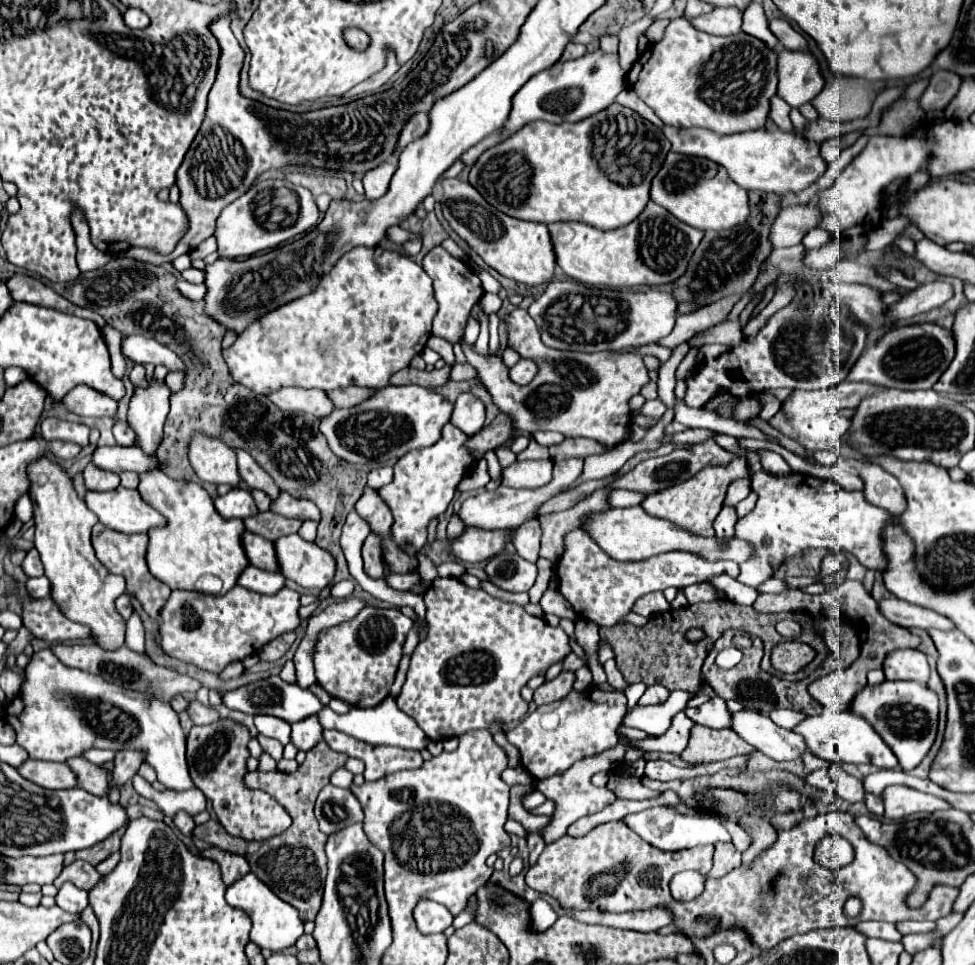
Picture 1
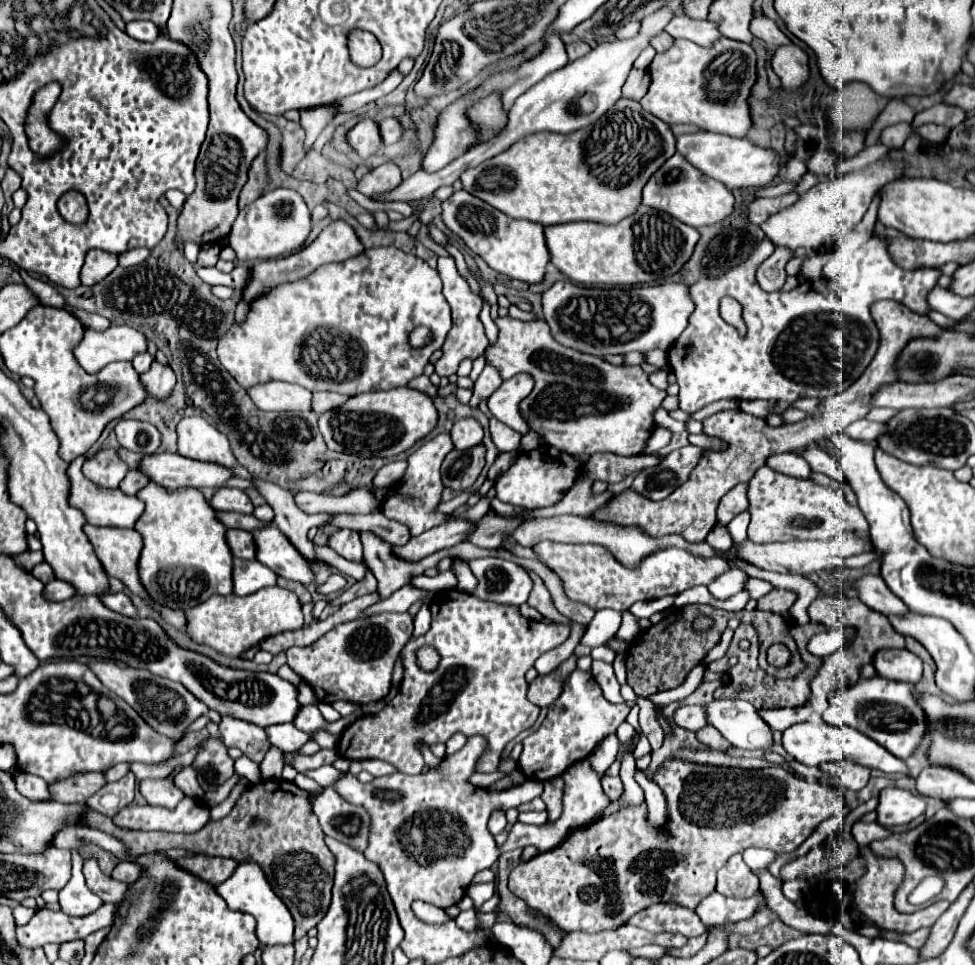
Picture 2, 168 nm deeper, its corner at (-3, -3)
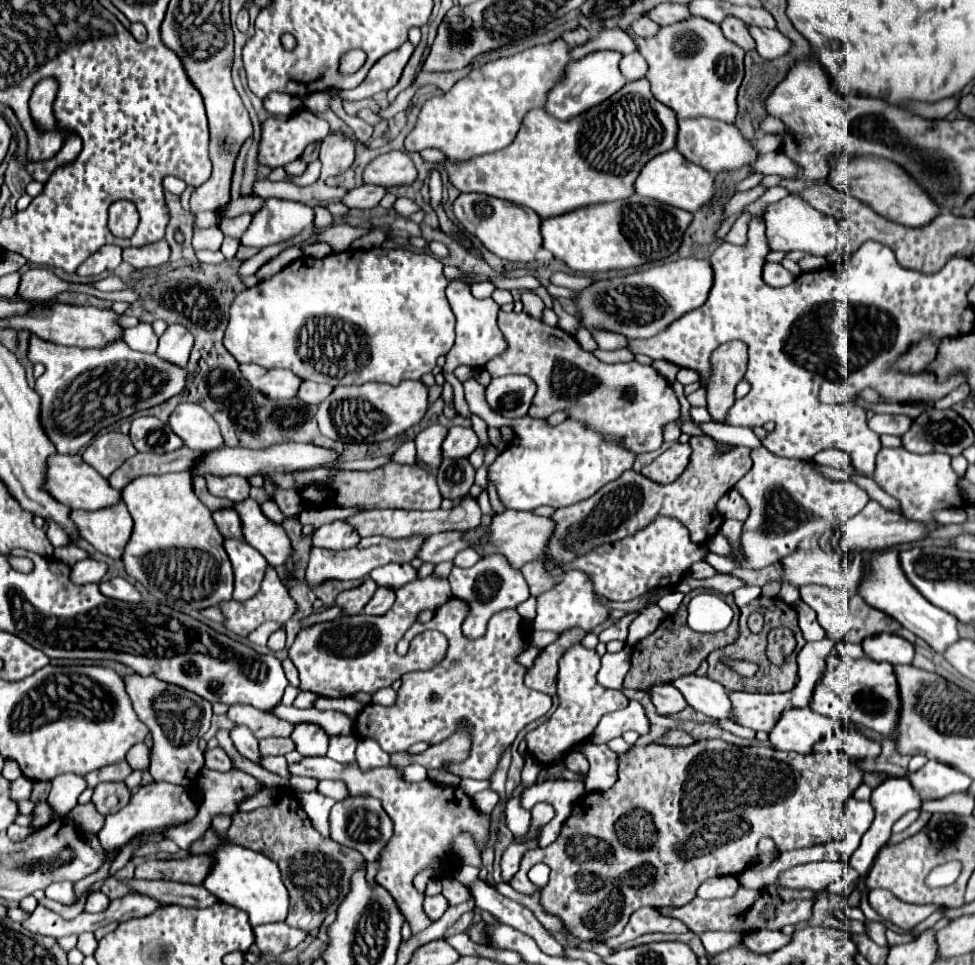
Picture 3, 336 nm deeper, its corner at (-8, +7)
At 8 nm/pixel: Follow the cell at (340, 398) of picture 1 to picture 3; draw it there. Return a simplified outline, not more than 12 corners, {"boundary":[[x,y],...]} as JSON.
{"boundary":[[302,382],[298,396],[306,404],[320,404],[334,386]]}

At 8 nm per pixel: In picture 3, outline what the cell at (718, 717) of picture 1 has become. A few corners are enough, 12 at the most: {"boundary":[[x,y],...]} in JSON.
{"boundary":[[656,684],[650,694],[662,716],[688,708],[682,692],[672,684]]}

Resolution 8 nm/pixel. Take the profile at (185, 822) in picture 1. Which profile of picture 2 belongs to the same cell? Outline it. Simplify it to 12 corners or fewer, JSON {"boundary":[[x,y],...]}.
{"boundary":[[203,800],[175,808],[127,806],[113,824],[125,830],[197,832],[209,822]]}

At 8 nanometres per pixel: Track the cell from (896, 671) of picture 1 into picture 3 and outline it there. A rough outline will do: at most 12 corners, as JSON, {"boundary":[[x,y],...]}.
{"boundary":[[878,634],[862,642],[874,662],[912,664],[914,644],[896,634]]}

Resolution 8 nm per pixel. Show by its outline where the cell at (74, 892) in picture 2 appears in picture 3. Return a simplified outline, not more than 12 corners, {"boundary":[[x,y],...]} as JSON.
{"boundary":[[102,890],[86,898],[86,912],[100,912],[110,904]]}

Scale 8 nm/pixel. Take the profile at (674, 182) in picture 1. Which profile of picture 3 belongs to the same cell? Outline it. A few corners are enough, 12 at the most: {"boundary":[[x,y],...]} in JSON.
{"boundary":[[674,148],[636,178],[640,196],[688,212],[716,194],[712,174]]}

